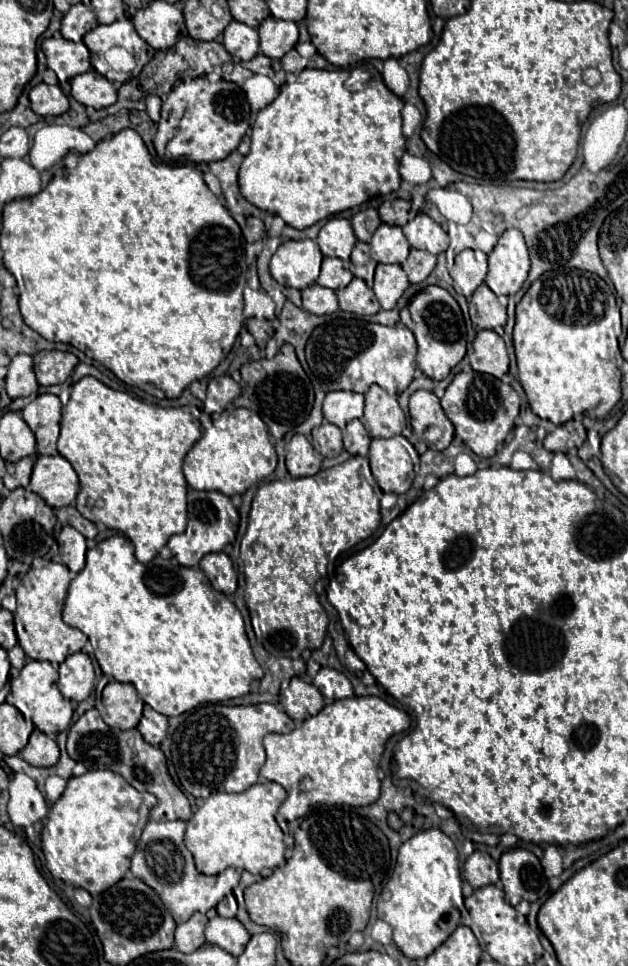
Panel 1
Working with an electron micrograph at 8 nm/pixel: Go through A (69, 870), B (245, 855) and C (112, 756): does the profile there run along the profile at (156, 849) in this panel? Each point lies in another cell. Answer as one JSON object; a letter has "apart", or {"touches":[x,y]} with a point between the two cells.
{"A":{"touches":[136,845]},"B":{"touches":[194,862]},"C":{"touches":[167,820]}}

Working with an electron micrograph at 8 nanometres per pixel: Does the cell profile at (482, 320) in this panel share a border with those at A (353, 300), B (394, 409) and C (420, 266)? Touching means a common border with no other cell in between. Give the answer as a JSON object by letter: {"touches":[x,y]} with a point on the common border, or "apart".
{"A":"apart","B":"apart","C":"apart"}

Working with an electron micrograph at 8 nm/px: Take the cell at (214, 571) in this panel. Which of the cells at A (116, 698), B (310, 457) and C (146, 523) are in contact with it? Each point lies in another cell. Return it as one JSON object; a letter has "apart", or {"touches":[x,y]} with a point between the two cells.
{"A":"apart","B":"apart","C":"apart"}

